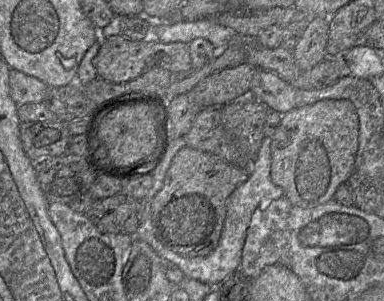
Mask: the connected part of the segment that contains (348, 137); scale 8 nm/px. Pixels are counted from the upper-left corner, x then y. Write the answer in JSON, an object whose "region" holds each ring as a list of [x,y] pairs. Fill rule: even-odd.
{"region":[[[324,99],[288,111],[282,115],[280,125],[270,137],[272,182],[283,189],[284,197],[300,208],[315,208],[327,203],[334,199],[337,188],[349,180],[359,147],[358,137],[358,114],[348,99]]]}

